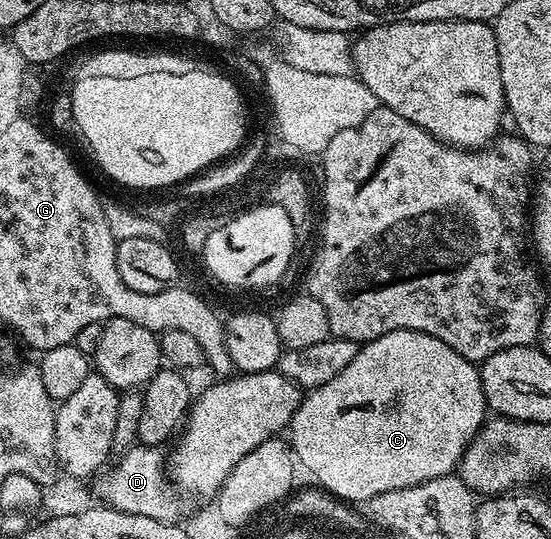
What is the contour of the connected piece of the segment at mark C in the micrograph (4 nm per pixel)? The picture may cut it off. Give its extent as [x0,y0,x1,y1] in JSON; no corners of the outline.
[290,330,489,504]

